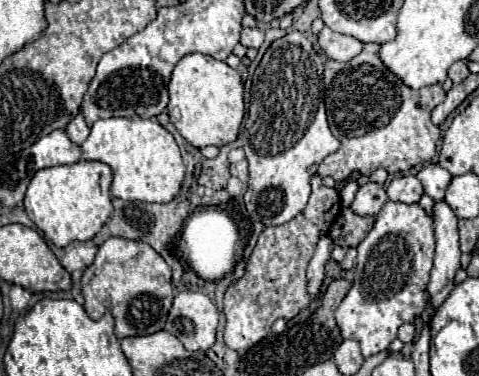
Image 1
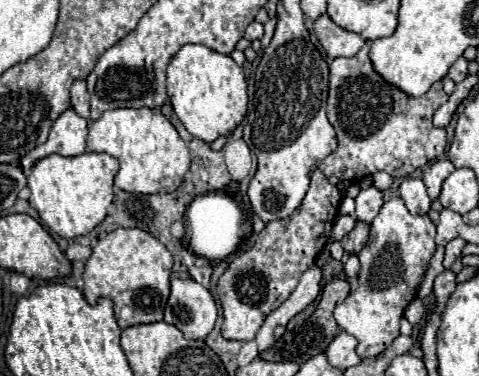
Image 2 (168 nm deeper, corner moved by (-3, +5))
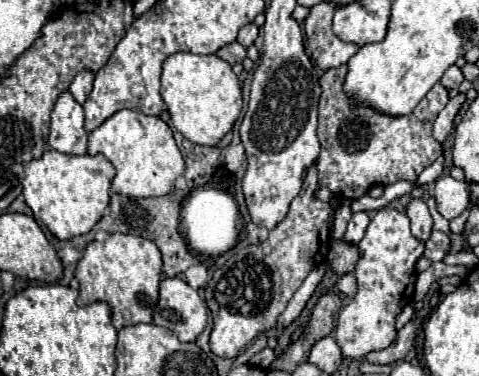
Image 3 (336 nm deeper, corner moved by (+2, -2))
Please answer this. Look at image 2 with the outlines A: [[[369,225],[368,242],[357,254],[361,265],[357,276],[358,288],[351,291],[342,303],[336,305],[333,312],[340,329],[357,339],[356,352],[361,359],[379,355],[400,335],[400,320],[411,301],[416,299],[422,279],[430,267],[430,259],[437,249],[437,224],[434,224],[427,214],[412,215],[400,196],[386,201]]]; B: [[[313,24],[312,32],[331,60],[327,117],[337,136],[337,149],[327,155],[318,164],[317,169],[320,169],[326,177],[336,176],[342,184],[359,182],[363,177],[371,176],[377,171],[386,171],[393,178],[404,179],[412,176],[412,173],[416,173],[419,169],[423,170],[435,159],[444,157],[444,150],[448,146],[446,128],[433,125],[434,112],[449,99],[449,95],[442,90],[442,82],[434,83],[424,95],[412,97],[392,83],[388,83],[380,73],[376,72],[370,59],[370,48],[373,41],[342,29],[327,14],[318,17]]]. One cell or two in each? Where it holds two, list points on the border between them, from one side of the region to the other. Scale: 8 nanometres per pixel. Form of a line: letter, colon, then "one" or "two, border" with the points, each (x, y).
A: one
B: two, border (366, 39), (365, 43), (352, 56), (338, 56), (331, 60)

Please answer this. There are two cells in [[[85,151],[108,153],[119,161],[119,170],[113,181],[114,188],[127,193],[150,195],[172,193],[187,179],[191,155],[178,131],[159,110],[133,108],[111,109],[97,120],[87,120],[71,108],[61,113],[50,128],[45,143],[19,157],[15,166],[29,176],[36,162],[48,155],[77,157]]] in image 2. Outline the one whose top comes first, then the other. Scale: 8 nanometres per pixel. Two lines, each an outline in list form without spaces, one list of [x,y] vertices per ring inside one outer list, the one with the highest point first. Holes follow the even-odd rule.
[[[133,108],[111,109],[97,120],[88,121],[87,151],[108,153],[119,161],[119,170],[113,181],[114,188],[127,193],[150,195],[172,193],[187,179],[191,167],[191,155],[178,131],[159,110]]]
[[[71,108],[61,113],[50,128],[45,143],[19,157],[15,166],[29,176],[36,162],[48,155],[77,157],[87,151],[88,120],[77,115]]]

